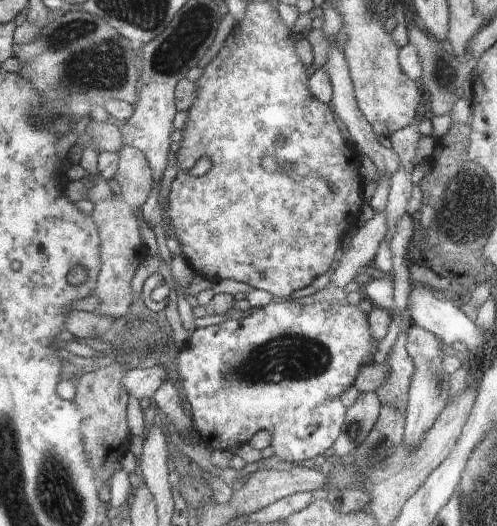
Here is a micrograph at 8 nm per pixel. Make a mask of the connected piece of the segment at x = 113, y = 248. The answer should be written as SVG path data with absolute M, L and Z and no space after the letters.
M92 121L88 136L92 136L92 140L102 152L118 152L120 156L116 178L121 185L122 194L114 195L112 199L95 204L92 216L101 228L103 240L103 271L94 294L100 297L101 304L95 313L117 318L120 323L124 323L122 316L128 316L128 320L131 319L130 306L132 306L135 296L134 290L132 290L132 280L136 278L140 264L149 256L148 248L145 246L142 232L140 232L140 220L136 218L136 210L142 211L142 206L148 202L148 196L154 186L154 171L146 153L139 147L131 147L126 143L121 128L117 125Z

